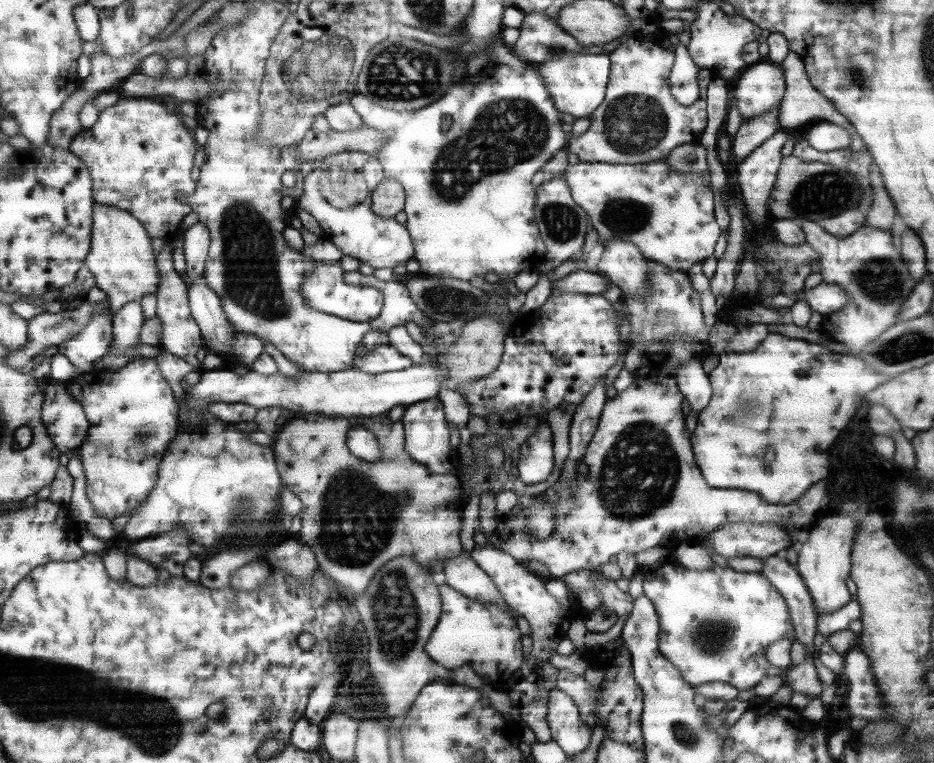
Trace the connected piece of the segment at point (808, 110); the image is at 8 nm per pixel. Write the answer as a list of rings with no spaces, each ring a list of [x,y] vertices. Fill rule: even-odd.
[[[790,51],[788,57],[780,65],[783,68],[786,88],[783,99],[779,104],[779,113],[777,116],[779,128],[798,130],[803,125],[808,125],[815,121],[828,121],[836,126],[845,128],[850,133],[851,141],[849,142],[849,146],[851,153],[867,152],[864,141],[860,138],[852,123],[832,104],[831,100],[828,100],[828,98],[810,84],[804,63],[800,60],[798,54]]]

